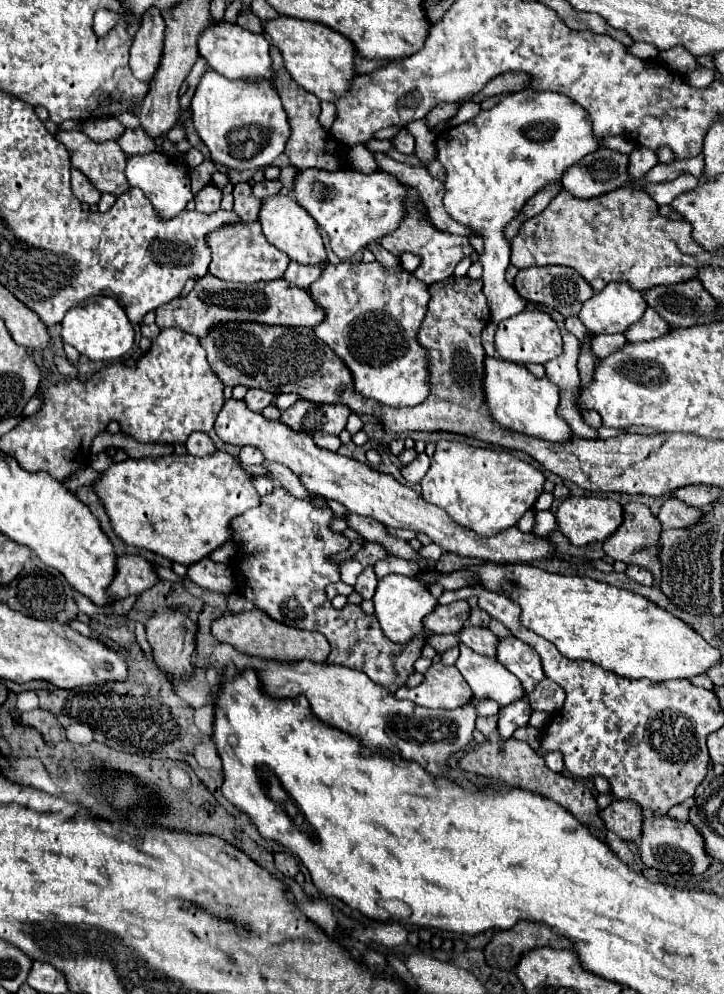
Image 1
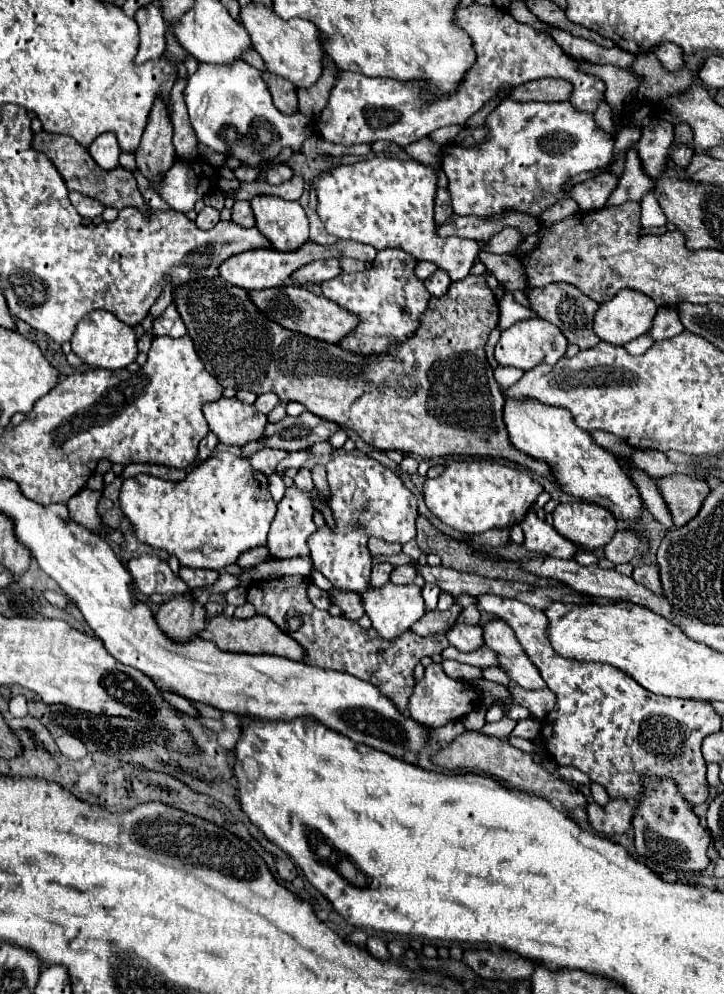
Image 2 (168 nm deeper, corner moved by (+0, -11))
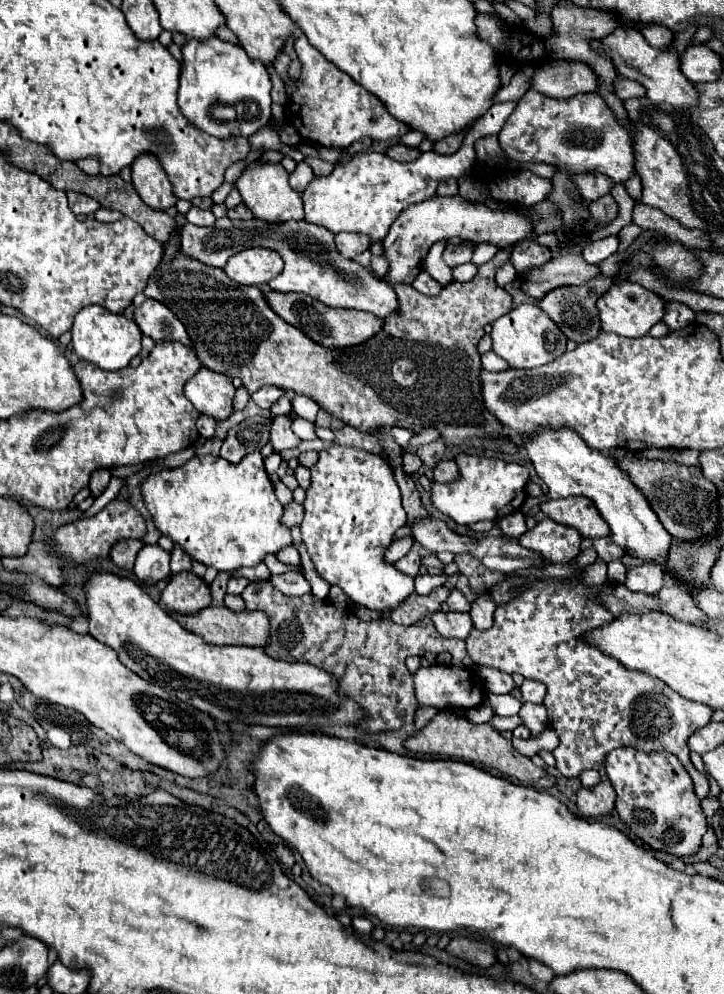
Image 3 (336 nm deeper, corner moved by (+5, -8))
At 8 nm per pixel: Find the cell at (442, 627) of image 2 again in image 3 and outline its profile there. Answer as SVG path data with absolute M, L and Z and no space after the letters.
M440 586L436 590L432 590L430 594L426 596L420 596L416 592L412 592L398 608L392 608L386 612L386 616L396 622L396 624L404 624L404 626L410 626L414 624L416 620L420 620L422 616L426 614L434 614L436 610L440 610L440 604L448 598L450 590Z

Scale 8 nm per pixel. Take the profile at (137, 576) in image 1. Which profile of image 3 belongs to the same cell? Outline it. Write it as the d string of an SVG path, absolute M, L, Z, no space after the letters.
M146 544L136 558L134 574L140 584L154 586L156 582L170 576L170 552L162 550L158 544Z

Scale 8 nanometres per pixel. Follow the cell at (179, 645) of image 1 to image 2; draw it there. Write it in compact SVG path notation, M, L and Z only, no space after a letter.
M175 595L161 605L155 615L159 629L175 643L187 643L205 627L205 609L197 607L191 597Z

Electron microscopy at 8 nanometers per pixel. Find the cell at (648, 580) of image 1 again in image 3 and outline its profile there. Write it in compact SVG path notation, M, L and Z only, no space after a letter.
M640 564L628 570L624 586L632 592L654 594L664 586L664 572L656 564Z

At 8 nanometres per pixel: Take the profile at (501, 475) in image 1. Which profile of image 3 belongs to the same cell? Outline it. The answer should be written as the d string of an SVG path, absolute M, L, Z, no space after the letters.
M459 453L454 459L458 462L462 478L458 482L440 484L432 482L432 502L434 506L456 520L458 524L472 524L480 520L500 520L508 514L520 510L526 500L526 482L528 470L514 462L504 462L502 458L478 456L478 454Z

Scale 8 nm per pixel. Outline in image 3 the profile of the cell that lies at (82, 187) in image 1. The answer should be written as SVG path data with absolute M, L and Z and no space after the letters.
M68 192L68 202L74 214L94 214L100 208L100 204L94 198L76 192Z

